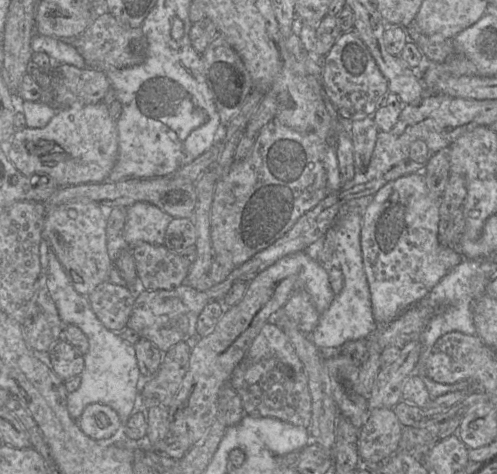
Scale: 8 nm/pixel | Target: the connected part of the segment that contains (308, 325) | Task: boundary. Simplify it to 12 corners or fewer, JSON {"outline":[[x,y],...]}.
{"outline":[[293,291],[282,311],[306,335],[320,316],[310,295]]}

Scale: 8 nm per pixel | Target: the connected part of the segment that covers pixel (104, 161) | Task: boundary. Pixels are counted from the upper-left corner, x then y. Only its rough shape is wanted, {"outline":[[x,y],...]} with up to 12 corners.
{"outline":[[102,101],[16,130],[6,156],[60,188],[108,180],[116,121]]}

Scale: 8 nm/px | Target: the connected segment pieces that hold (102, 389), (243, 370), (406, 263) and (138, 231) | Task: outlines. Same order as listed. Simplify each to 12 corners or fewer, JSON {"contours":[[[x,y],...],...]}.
{"contours":[[[52,250],[47,288],[64,325],[88,339],[78,420],[101,403],[122,428],[144,387],[134,345],[107,329],[76,292]],[[274,322],[230,385],[246,415],[309,429],[304,366]],[[422,172],[363,212],[374,320],[424,299],[464,257],[438,241]],[[148,202],[127,208],[128,246],[164,245],[174,217]]]}

